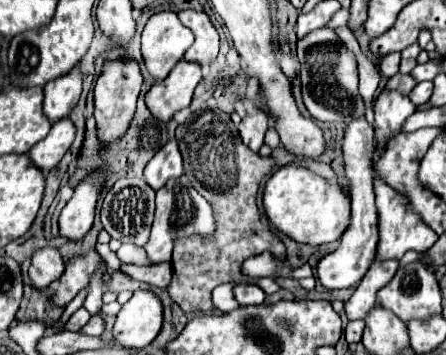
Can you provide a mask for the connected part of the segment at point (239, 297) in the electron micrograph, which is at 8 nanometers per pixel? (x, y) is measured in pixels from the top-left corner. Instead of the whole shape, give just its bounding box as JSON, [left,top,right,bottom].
[232,285,266,305]

